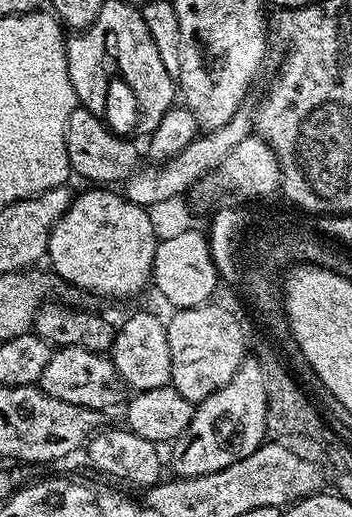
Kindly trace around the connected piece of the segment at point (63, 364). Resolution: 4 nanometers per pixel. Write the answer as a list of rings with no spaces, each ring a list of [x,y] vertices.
[[[78,346],[56,348],[50,362],[46,362],[46,370],[42,370],[42,378],[38,387],[50,398],[59,398],[61,402],[70,402],[74,406],[109,410],[120,399],[125,399],[126,385],[121,380],[114,366],[111,355],[103,352],[91,352]]]

